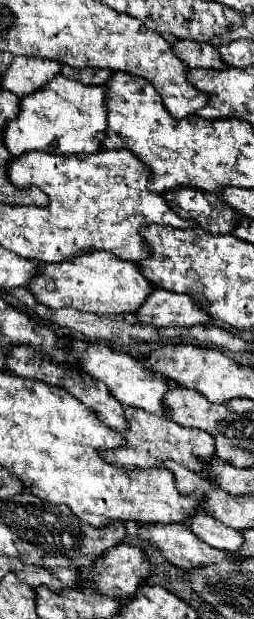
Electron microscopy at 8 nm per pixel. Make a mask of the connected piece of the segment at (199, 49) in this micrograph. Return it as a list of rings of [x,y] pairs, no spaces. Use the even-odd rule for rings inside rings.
[[[177,40],[171,44],[171,50],[175,50],[177,56],[189,66],[189,68],[215,68],[221,70],[225,64],[221,62],[219,52],[205,42],[191,42],[191,40]]]

